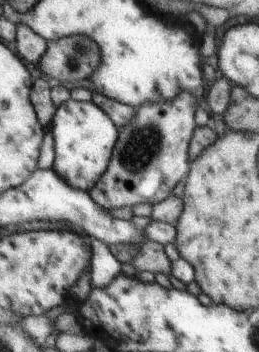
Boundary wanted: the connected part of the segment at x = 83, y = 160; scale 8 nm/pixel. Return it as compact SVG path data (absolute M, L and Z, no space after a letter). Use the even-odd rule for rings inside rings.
M69 99L57 108L49 129L54 140L55 162L52 170L66 180L72 188L90 192L106 172L112 156L118 127L110 117L92 101Z

